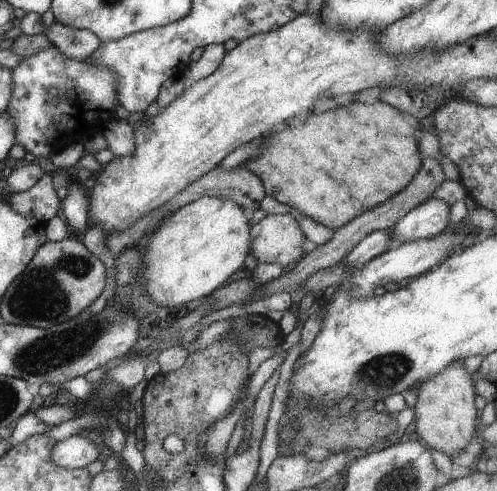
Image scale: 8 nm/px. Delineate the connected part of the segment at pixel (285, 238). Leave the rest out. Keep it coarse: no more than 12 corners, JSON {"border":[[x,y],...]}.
{"border":[[294,212],[268,213],[250,253],[285,268],[309,243]]}

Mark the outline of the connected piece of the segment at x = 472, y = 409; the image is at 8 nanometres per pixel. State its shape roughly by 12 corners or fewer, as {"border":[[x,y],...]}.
{"border":[[454,360],[415,388],[416,432],[450,459],[476,438],[475,376]]}

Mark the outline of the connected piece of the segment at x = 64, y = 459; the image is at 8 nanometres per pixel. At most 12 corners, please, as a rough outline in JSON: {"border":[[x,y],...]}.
{"border":[[83,435],[57,441],[52,462],[86,469],[98,447]]}

